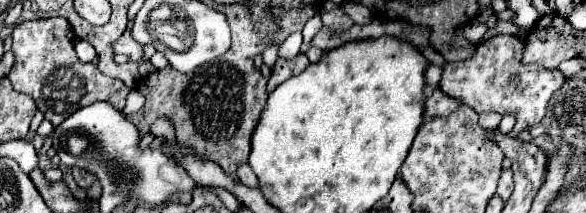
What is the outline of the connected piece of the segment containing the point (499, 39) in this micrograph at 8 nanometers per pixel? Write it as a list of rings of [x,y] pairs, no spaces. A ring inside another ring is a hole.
[[[494,36],[484,44],[478,44],[472,58],[460,62],[446,62],[442,66],[442,78],[438,82],[438,88],[450,98],[470,106],[478,114],[512,114],[516,118],[516,126],[508,135],[516,136],[518,132],[538,124],[544,118],[552,94],[566,80],[566,76],[558,68],[549,69],[537,64],[523,65],[522,52],[524,40],[520,36]]]

